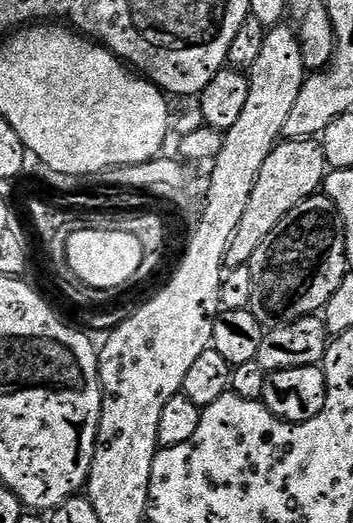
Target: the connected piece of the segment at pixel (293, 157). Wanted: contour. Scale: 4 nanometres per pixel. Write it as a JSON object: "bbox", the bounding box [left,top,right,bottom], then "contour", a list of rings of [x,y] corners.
{"bbox":[226,139,328,269],"contour":[[[310,139],[283,140],[276,144],[269,158],[265,158],[265,166],[261,166],[253,194],[249,194],[249,206],[245,206],[245,214],[241,217],[241,226],[237,226],[231,245],[227,247],[226,267],[232,269],[250,265],[251,255],[265,238],[269,238],[273,226],[277,226],[277,222],[281,222],[293,206],[316,195],[322,189],[328,171],[322,143]]]}

